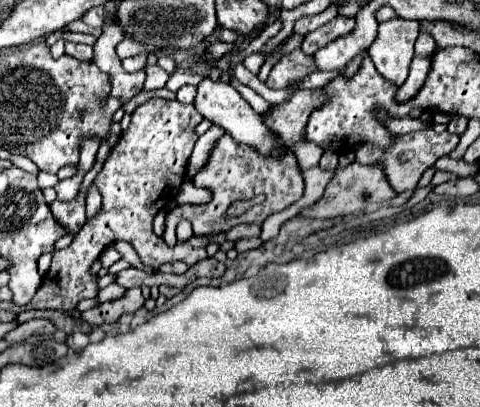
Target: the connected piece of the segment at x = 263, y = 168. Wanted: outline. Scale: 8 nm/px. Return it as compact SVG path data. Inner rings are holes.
M223 134L215 142L207 164L193 176L193 184L201 184L203 188L209 188L213 192L213 200L203 206L181 204L181 206L175 206L173 210L169 210L165 216L165 232L163 232L165 243L169 246L177 244L175 228L177 228L179 220L189 220L193 224L195 236L209 236L209 234L227 232L227 230L231 230L231 226L237 226L243 222L263 224L263 220L267 216L281 212L287 206L291 206L293 202L297 202L303 196L303 176L301 176L299 164L295 160L295 154L291 152L291 148L281 138L277 138L277 144L279 144L279 152L265 156L265 154L259 154L255 148L251 148L247 144L237 144L235 140L231 140L231 136ZM257 194L265 194L263 204L249 208L249 212L245 212L239 218L233 218L233 222L225 218L225 210L233 200L245 200L245 198L253 198Z

